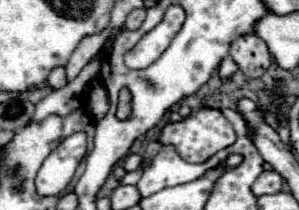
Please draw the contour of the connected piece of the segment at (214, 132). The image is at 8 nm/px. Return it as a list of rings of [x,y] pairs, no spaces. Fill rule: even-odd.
[[[200,108],[196,114],[192,114],[190,118],[184,118],[180,122],[170,122],[162,128],[160,134],[160,142],[162,144],[174,144],[178,154],[182,158],[186,158],[188,162],[204,162],[208,160],[212,154],[216,154],[218,150],[230,146],[230,142],[234,142],[234,128],[230,126],[230,122],[222,116],[220,110],[212,110],[212,108]]]

